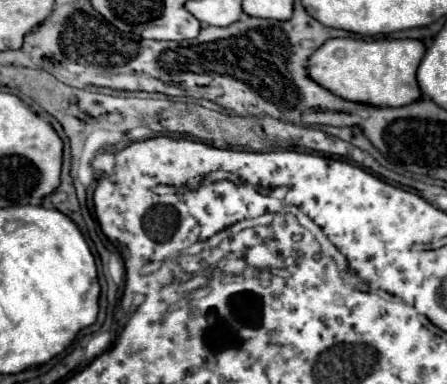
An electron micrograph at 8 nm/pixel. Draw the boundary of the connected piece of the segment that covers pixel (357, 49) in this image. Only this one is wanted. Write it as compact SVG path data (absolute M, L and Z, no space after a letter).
M337 37L323 43L309 57L309 77L327 91L355 103L375 107L403 107L421 97L415 73L423 59L425 45L417 39L375 39L363 41Z

